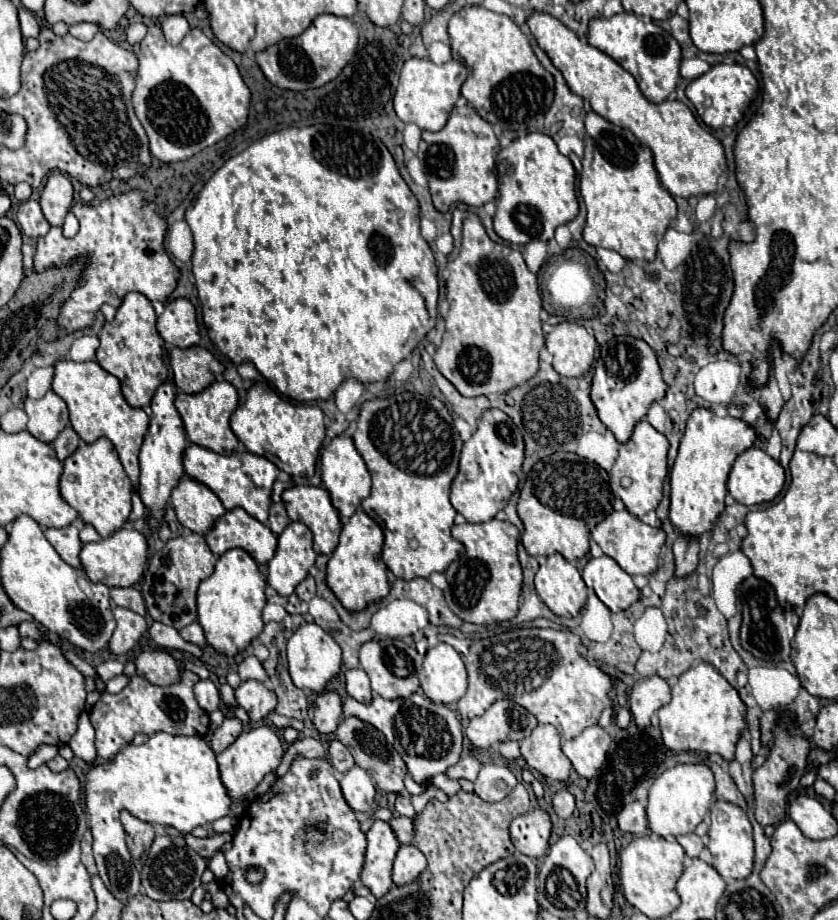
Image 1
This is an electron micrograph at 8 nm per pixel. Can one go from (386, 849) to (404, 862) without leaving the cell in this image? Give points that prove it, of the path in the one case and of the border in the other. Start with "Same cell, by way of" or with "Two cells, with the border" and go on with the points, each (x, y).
Two cells, with the border (394, 885), (394, 881), (392, 878), (393, 863), (394, 858), (396, 857), (396, 852), (398, 852), (398, 848), (400, 848), (401, 845)

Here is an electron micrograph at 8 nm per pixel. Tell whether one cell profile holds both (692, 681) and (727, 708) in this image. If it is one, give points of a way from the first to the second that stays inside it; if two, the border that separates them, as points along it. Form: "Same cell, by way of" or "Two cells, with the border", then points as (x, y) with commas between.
Same cell, by way of (715, 687)

